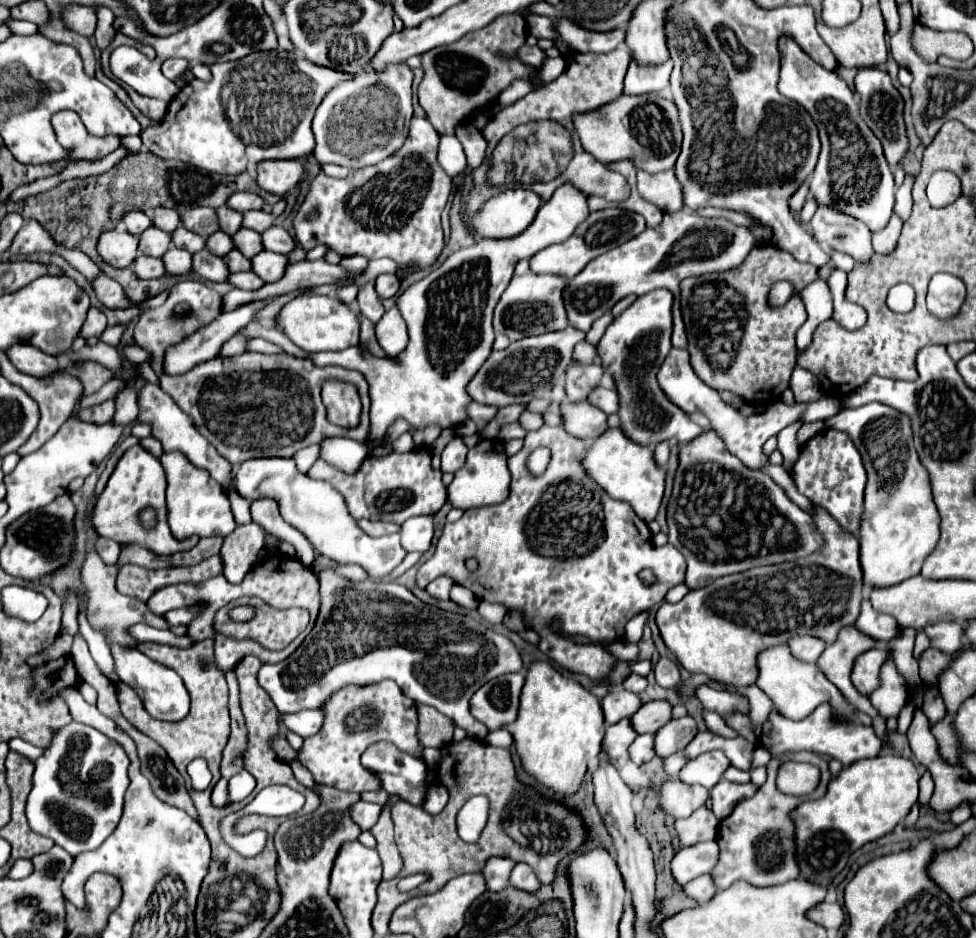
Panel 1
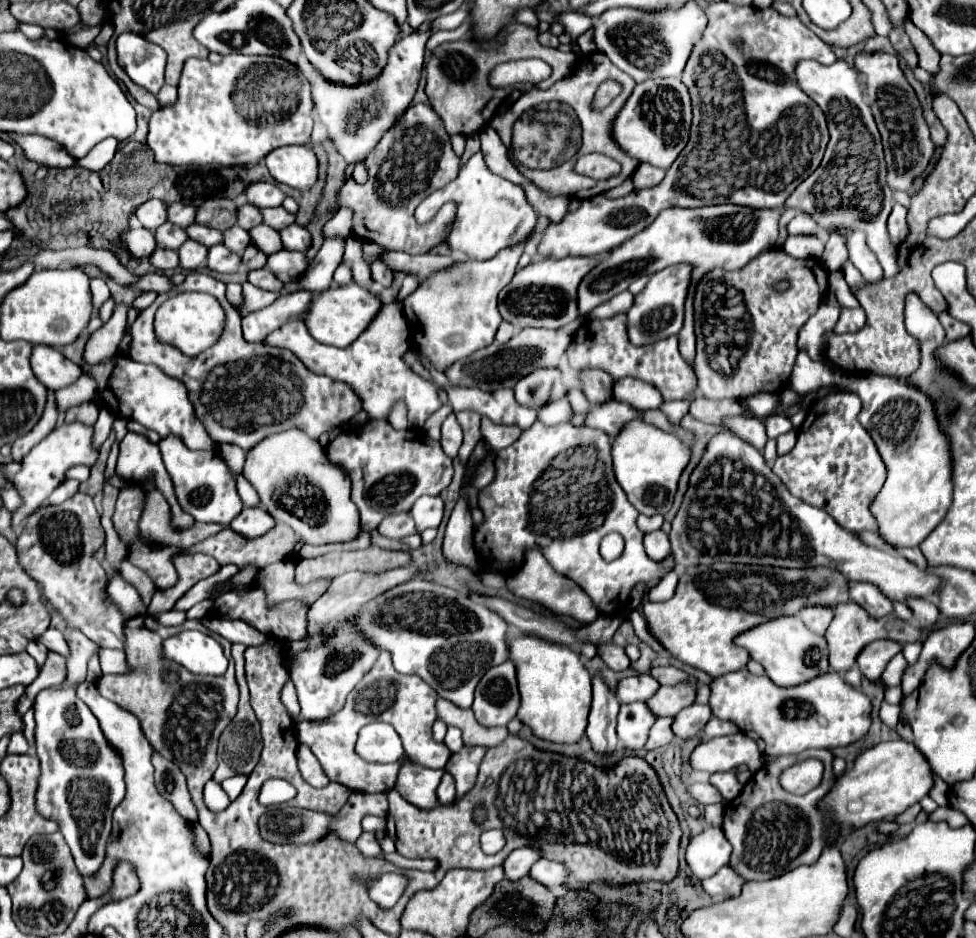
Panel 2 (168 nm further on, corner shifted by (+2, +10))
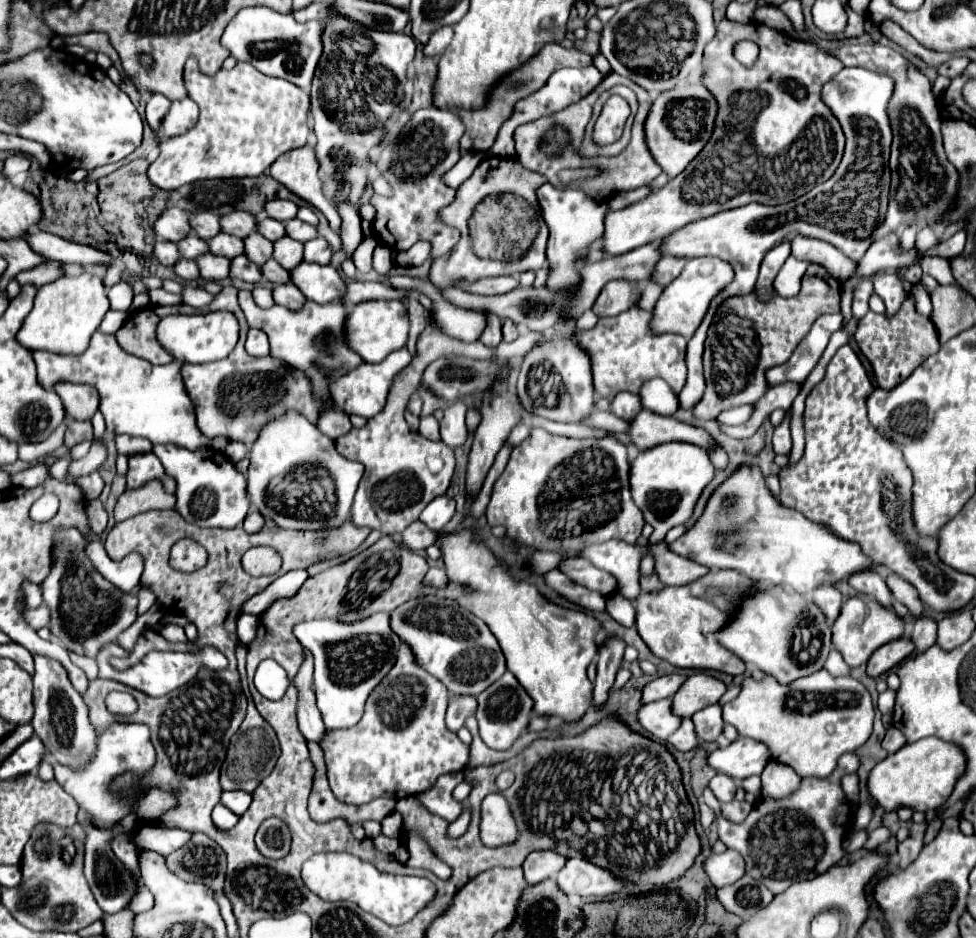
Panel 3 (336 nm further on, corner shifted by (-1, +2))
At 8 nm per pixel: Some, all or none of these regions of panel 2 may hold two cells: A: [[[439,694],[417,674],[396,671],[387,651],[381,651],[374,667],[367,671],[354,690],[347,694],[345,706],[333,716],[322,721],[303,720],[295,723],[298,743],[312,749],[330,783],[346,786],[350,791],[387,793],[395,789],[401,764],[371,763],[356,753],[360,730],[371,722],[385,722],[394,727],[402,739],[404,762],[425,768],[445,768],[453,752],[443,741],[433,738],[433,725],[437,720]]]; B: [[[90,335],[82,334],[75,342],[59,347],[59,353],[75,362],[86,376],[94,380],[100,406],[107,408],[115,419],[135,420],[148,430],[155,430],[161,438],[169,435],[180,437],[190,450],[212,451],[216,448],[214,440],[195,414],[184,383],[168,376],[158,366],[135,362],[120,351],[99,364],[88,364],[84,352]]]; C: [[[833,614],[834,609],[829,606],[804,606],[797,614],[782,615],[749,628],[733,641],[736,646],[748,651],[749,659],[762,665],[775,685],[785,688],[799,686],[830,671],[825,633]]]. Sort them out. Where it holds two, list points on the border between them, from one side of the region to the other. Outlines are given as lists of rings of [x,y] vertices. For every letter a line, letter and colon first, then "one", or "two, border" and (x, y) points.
A: one
B: one
C: two, border (799, 613), (799, 617), (807, 627), (815, 633), (824, 635)

